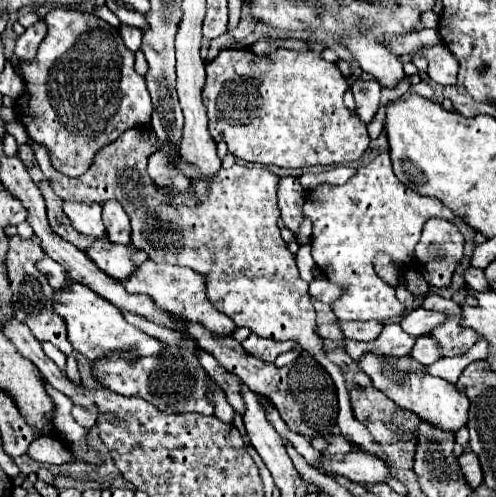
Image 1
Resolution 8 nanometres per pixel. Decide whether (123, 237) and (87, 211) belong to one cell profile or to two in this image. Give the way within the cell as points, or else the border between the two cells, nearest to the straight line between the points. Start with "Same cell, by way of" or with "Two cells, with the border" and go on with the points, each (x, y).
Two cells, with the border (103, 203), (102, 220), (106, 227), (107, 239)

